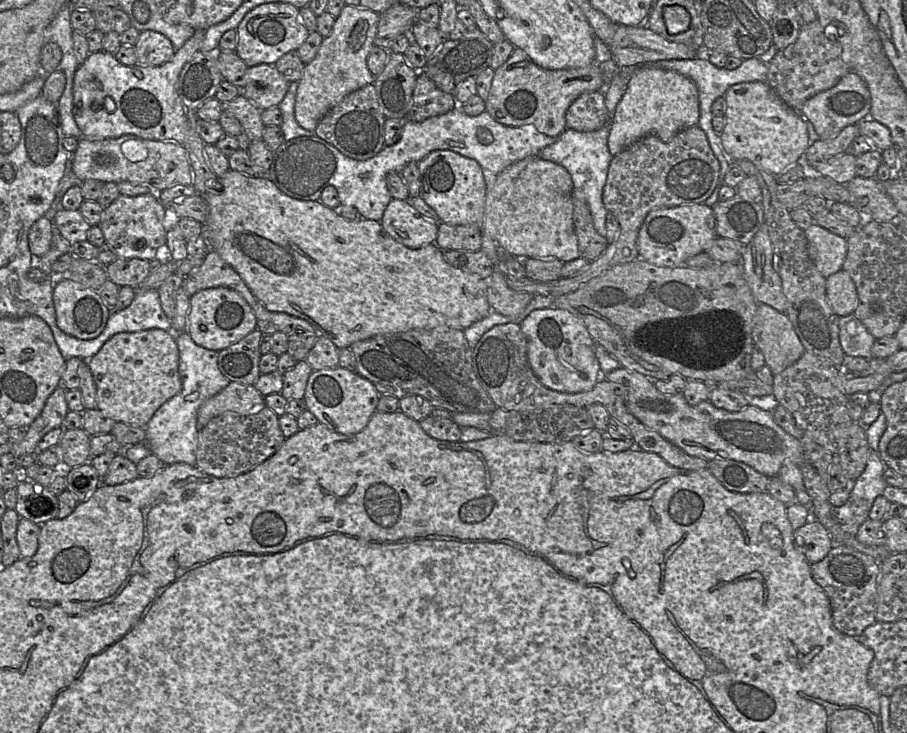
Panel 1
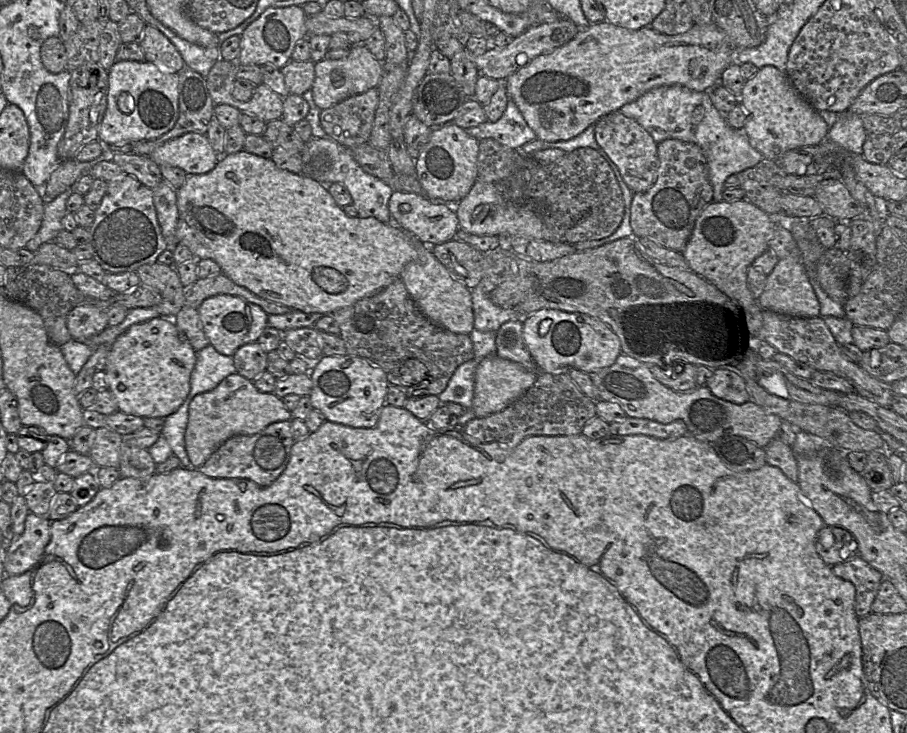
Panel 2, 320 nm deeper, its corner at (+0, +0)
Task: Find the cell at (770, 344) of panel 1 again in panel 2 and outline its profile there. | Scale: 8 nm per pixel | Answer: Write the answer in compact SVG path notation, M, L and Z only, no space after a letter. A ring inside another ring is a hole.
M748 200L712 202L697 218L682 254L690 271L747 309L757 302L747 285L747 270L758 256L769 249L775 226L775 218Z

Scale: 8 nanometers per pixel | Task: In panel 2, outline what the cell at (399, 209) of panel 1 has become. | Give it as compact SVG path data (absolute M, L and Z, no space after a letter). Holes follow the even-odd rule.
M394 191L389 200L389 211L404 231L424 244L452 241L459 229L454 207L433 204L425 195Z

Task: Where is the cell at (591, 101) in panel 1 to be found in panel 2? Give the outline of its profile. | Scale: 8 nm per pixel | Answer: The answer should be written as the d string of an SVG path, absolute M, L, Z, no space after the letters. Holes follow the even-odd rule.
M620 110L614 111L595 124L595 139L611 160L634 193L646 192L657 180L659 158L657 143L634 119L626 117Z

